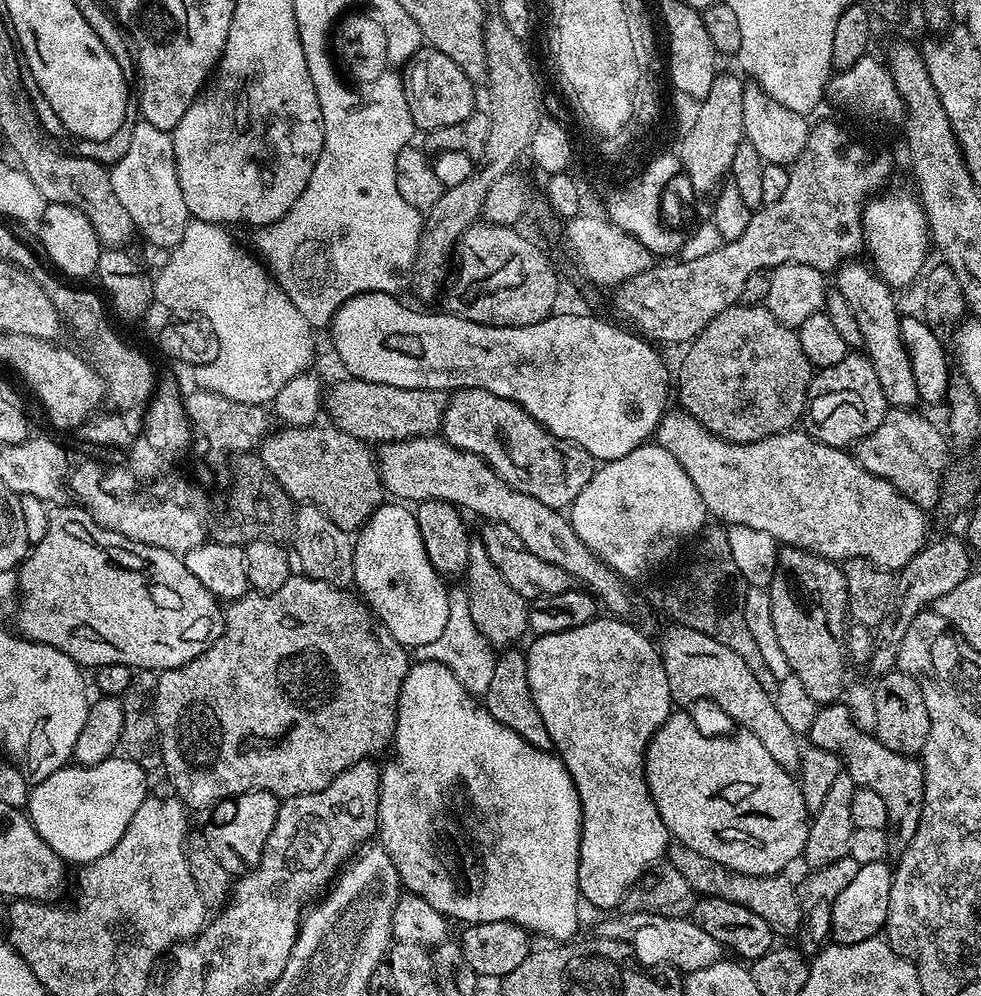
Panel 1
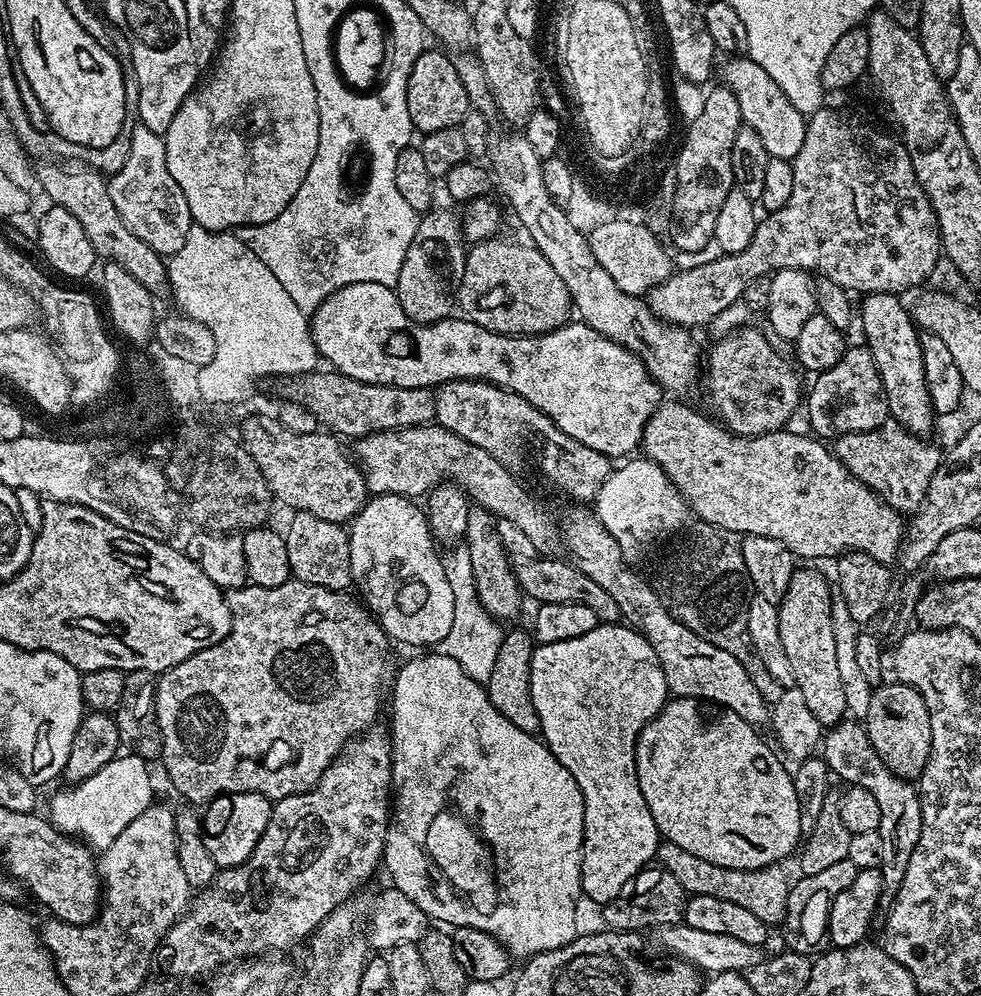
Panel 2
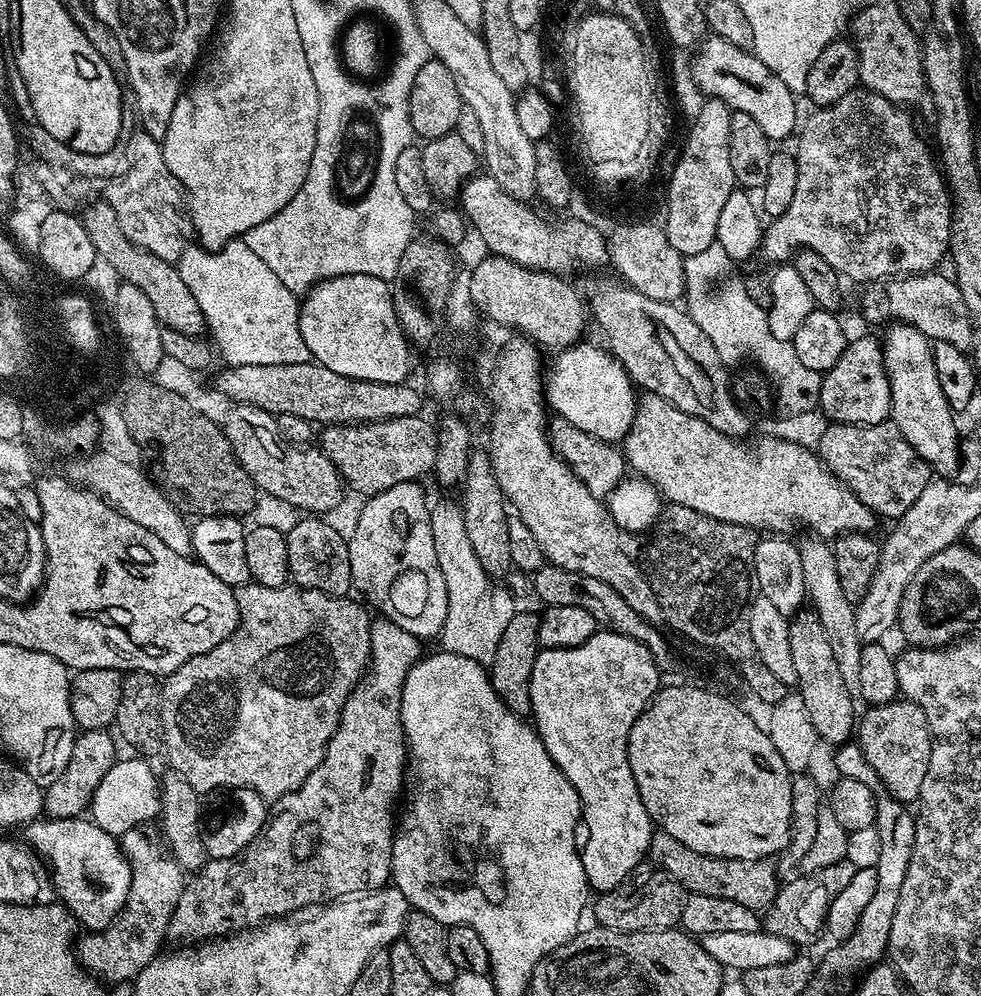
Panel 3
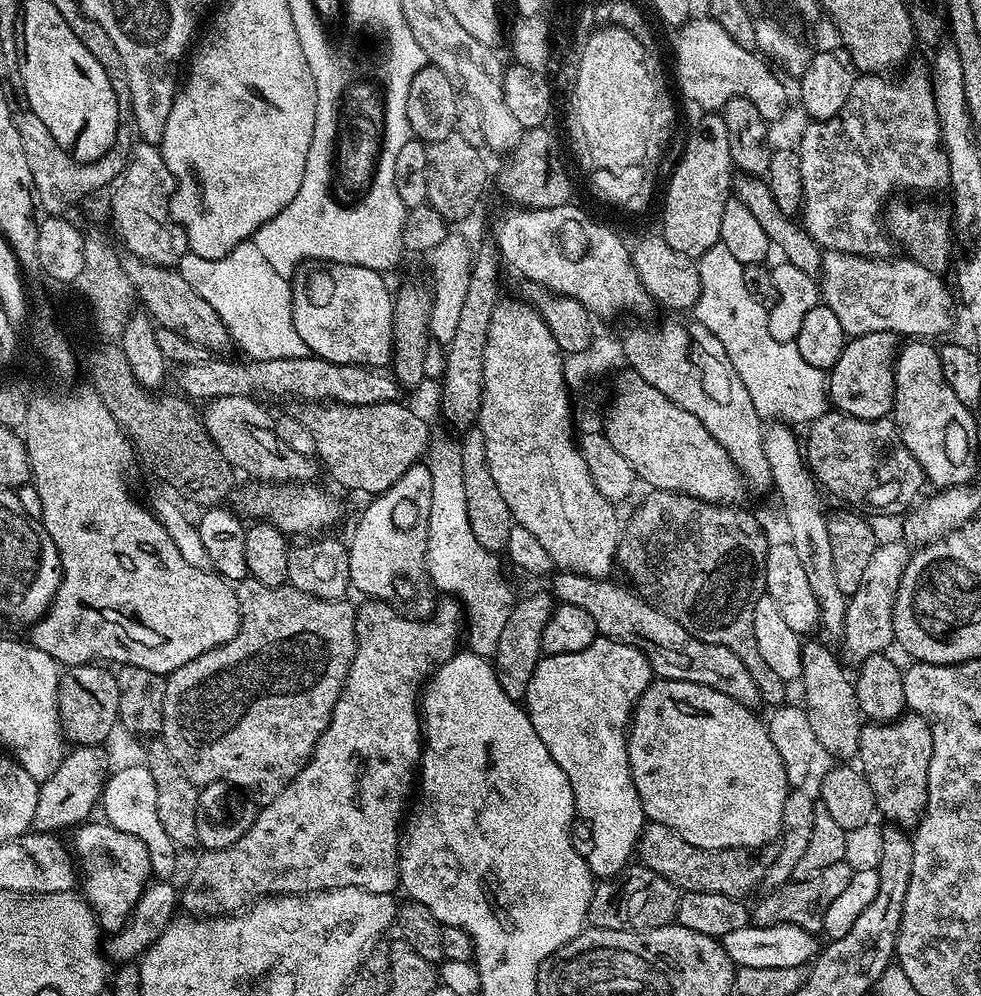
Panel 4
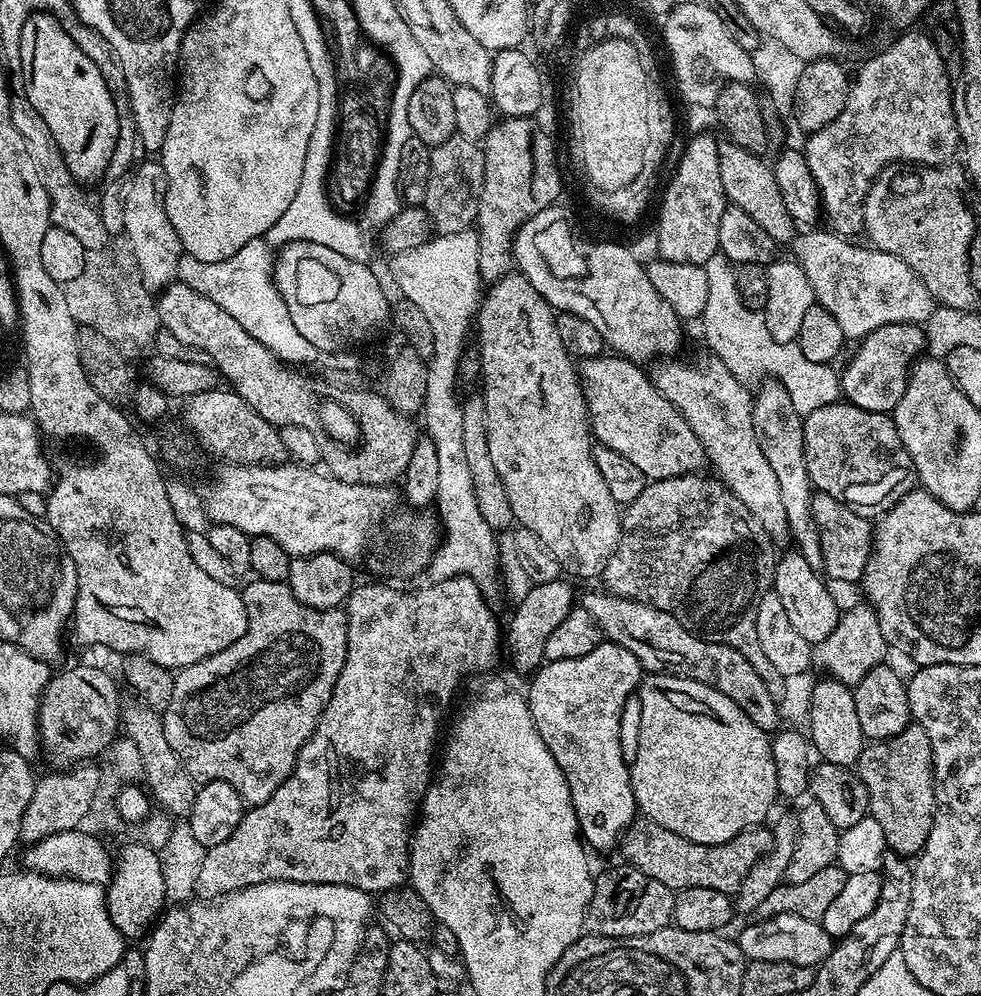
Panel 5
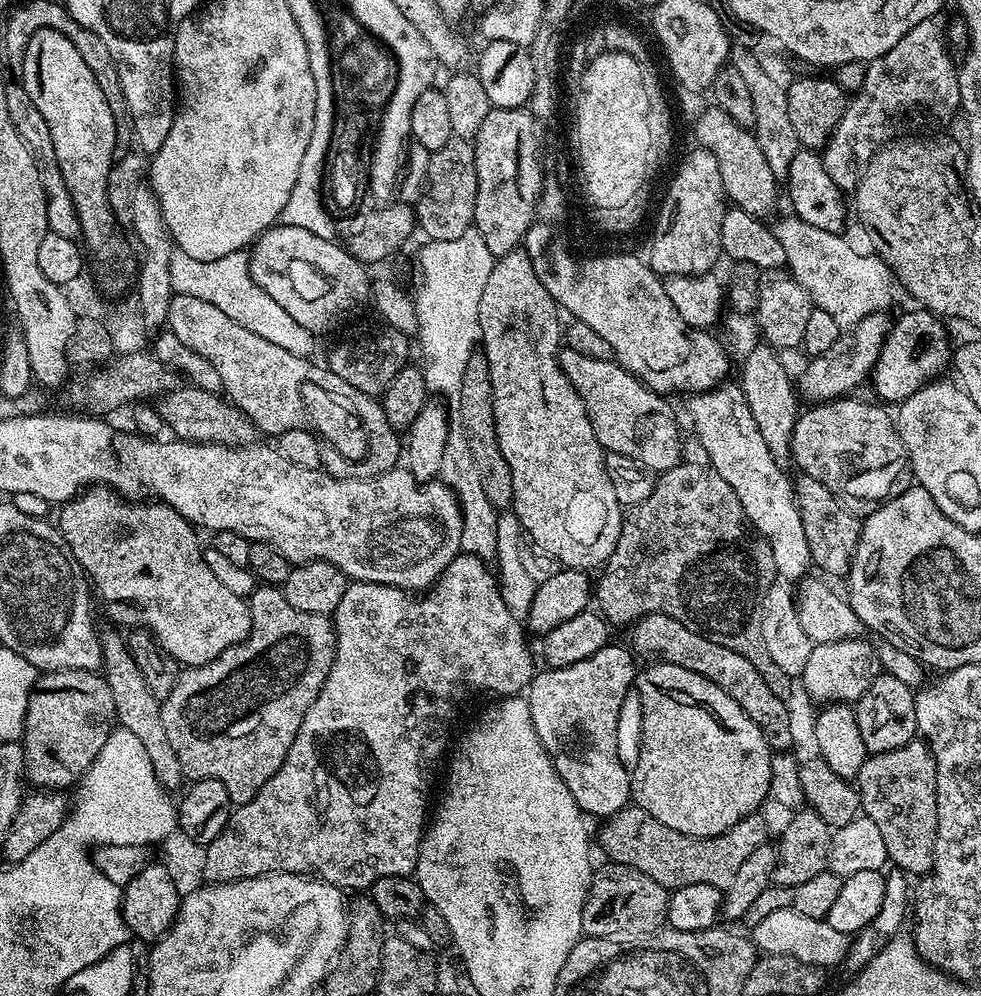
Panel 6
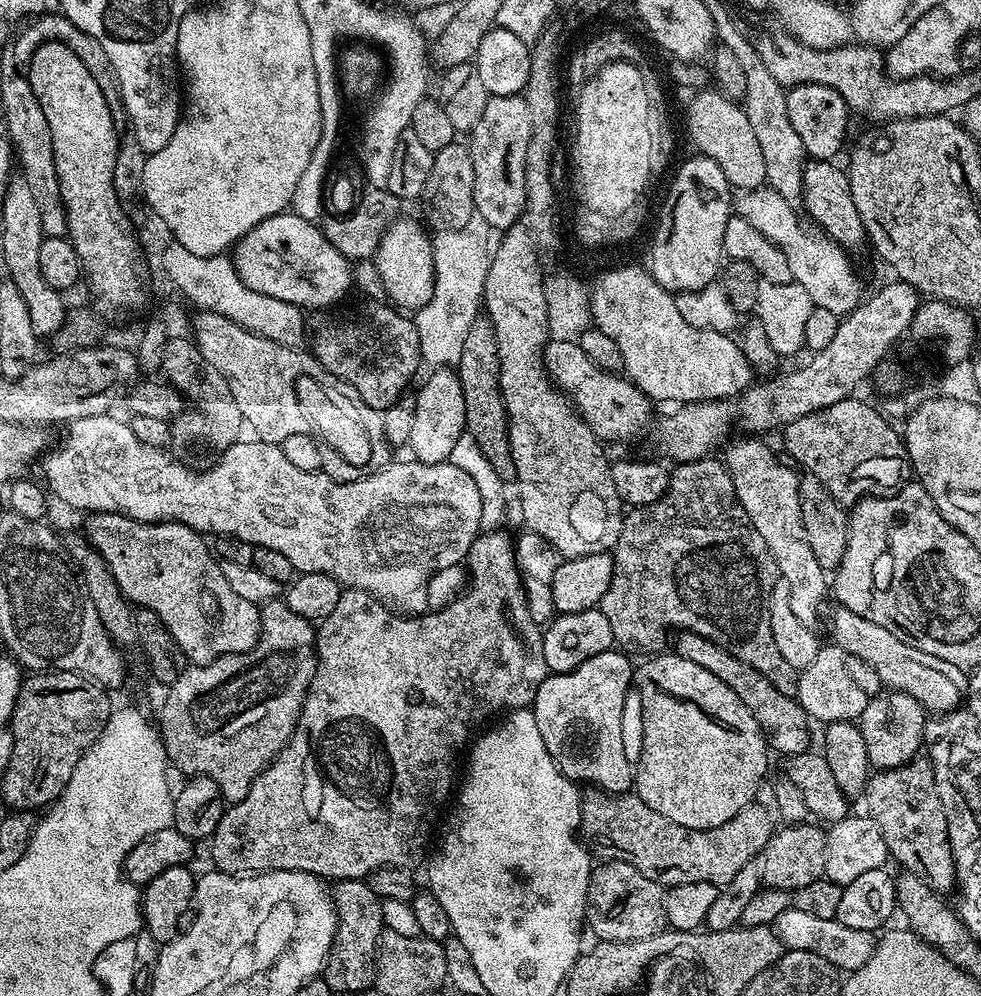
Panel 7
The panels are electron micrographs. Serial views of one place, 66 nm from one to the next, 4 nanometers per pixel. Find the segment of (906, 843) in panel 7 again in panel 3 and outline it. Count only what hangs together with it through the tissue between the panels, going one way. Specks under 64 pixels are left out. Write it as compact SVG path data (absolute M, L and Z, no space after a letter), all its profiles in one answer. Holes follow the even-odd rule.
M897 698L885 704L874 704L867 709L868 713L858 720L858 743L862 754L866 754L866 762L874 766L874 774L883 782L884 789L903 804L911 805L920 799L922 778L926 778L926 770L930 766L932 753L932 731L926 722L926 714L912 700Z

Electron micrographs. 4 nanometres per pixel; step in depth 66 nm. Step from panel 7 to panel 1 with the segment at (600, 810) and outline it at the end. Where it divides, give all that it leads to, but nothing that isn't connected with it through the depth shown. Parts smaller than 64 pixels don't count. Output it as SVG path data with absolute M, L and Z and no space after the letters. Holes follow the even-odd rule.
M669 843L666 853L667 863L686 882L690 882L693 893L700 896L713 896L714 898L726 898L726 902L738 902L738 906L746 906L777 937L795 937L802 927L803 916L800 910L800 903L794 898L793 885L788 885L787 875L777 874L775 876L755 876L754 874L738 874L718 862L710 862L710 858L702 858L702 854L690 850L685 844Z

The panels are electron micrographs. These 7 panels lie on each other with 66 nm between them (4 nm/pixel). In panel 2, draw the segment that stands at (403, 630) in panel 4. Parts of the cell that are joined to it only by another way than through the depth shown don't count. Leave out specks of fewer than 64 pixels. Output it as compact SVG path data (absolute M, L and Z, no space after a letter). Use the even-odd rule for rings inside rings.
M373 726L349 740L335 762L324 771L322 778L310 792L304 792L301 796L287 796L273 803L272 817L262 838L258 838L258 846L254 846L254 854L250 854L250 858L246 858L244 864L219 869L211 886L195 893L188 911L161 938L154 957L155 967L160 967L168 976L185 976L186 979L192 980L195 976L205 975L204 977L207 977L215 973L221 966L228 966L233 962L243 961L245 958L256 958L261 954L284 954L280 952L286 951L291 944L298 943L303 936L311 937L333 912L344 906L340 904L346 903L352 894L375 874L376 868L378 872L384 859L384 847L390 827L390 797L394 792L392 787L392 741L387 731L379 732L378 729L379 727Z

